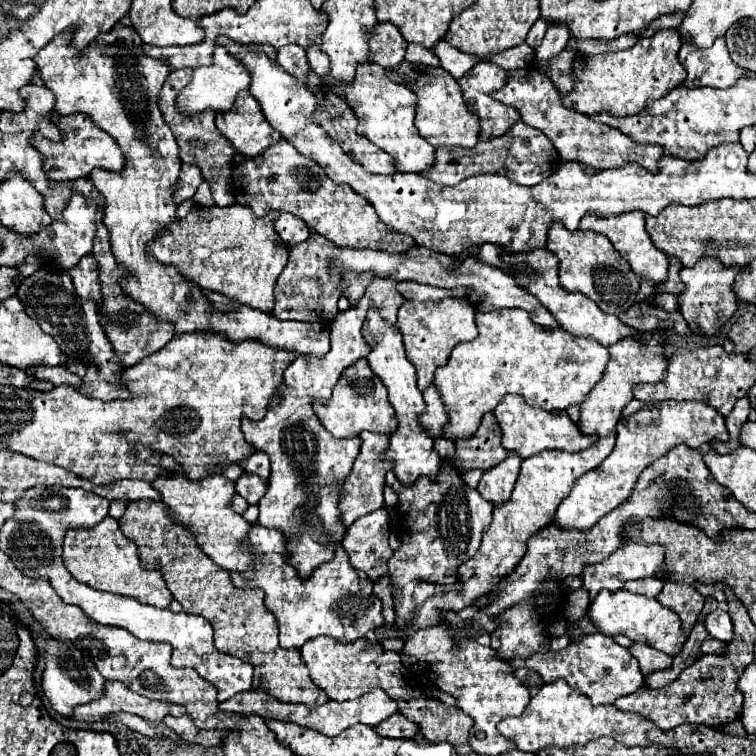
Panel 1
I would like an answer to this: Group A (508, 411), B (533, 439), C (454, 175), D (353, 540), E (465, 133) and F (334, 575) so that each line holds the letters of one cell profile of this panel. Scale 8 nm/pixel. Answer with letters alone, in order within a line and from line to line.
A B
C
D
E
F

